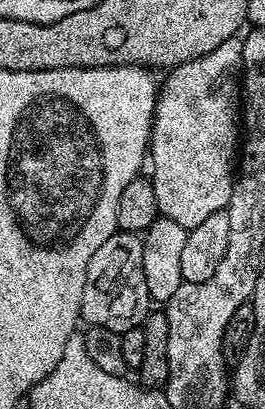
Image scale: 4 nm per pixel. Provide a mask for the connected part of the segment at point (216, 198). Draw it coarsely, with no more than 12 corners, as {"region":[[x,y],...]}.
{"region":[[240,36],[173,66],[147,154],[157,212],[229,208]]}

